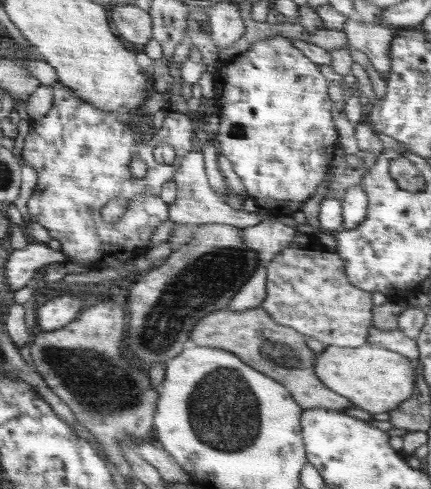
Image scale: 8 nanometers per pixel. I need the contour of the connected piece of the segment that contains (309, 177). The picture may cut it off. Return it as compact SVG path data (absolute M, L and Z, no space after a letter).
M271 35L263 40L259 40L253 43L251 48L247 51L235 55L233 58L222 62L222 64L217 67L214 73L215 95L213 99L217 107L217 114L219 119L221 119L221 124L219 131L216 133L216 145L219 154L231 161L233 170L241 179L248 193L248 197L256 202L261 211L267 211L275 215L291 215L295 208L299 208L304 201L311 198L311 194L315 195L317 186L319 186L321 180L325 178L327 164L331 162L333 152L335 152L335 148L337 148L337 130L335 130L335 124L333 124L333 118L331 118L331 112L329 112L329 110L331 110L331 98L327 96L327 86L329 86L329 82L327 82L327 78L319 72L319 65L297 49L292 39L282 35Z

